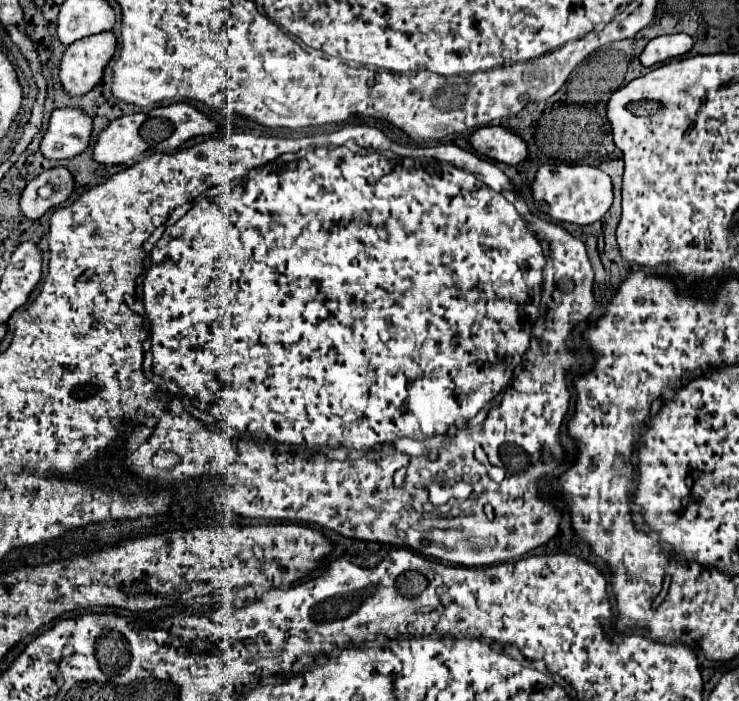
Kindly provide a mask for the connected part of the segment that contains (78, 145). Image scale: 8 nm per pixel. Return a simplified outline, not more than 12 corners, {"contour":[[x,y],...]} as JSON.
{"contour":[[80,107],[54,109],[40,151],[80,155],[92,119]]}

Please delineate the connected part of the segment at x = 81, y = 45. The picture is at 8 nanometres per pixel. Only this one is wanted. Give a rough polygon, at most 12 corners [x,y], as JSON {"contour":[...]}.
{"contour":[[112,31],[68,45],[60,81],[88,93],[116,51]]}

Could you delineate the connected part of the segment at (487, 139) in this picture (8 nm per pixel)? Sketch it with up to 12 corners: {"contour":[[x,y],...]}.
{"contour":[[482,127],[470,145],[484,157],[520,165],[528,145],[504,127]]}

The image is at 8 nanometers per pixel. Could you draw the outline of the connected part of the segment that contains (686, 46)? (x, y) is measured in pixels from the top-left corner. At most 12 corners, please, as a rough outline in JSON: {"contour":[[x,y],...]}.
{"contour":[[686,33],[652,39],[642,55],[644,67],[682,57],[694,47]]}

